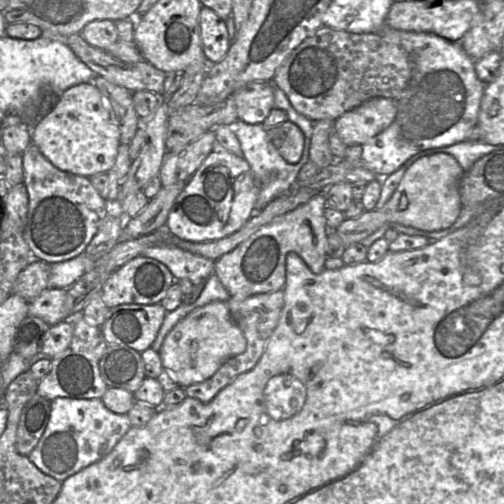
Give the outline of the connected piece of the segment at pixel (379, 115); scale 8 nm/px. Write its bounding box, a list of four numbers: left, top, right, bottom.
[333,97,396,145]

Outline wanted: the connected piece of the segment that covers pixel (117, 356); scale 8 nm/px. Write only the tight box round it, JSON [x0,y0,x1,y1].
[99,345,146,394]

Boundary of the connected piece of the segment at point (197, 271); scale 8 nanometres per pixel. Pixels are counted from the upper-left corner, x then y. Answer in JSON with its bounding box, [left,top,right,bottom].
[143,245,214,285]

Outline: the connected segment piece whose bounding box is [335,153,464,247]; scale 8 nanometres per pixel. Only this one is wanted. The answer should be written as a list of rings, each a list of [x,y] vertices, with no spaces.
[[[445,153],[431,154],[414,161],[396,190],[379,209],[364,211],[357,218],[345,219],[335,230],[346,247],[359,243],[384,224],[398,223],[427,232],[449,228],[461,212],[459,183],[464,170],[458,161]]]

